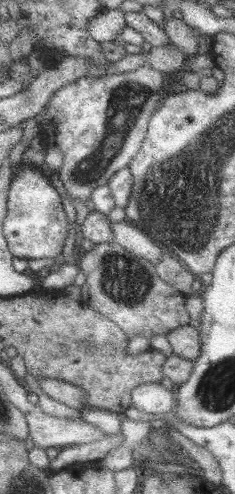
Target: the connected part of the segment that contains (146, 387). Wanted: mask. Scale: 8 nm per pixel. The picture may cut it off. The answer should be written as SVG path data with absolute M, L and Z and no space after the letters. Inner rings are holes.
M161 382L145 383L138 385L131 394L132 407L137 410L154 414L160 417L169 414L176 408L175 395L176 386L173 389L166 389Z

